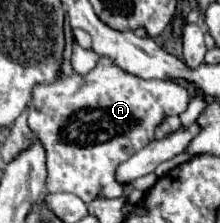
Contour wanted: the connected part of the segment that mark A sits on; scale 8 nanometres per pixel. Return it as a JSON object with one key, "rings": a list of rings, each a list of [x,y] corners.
{"rings":[[[102,57],[86,75],[72,73],[54,83],[36,85],[28,107],[28,127],[46,151],[48,191],[74,193],[84,203],[98,195],[120,197],[122,187],[114,179],[116,167],[146,147],[166,117],[184,113],[188,101],[184,85],[172,79],[140,79],[124,73],[108,57]]]}

